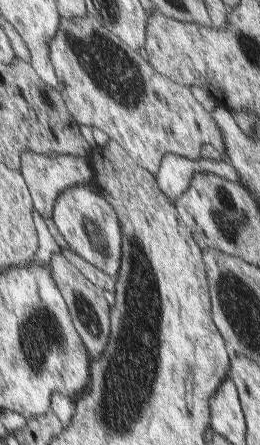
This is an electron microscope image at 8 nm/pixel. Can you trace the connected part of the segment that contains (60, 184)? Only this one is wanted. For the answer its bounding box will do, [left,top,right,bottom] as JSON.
[22,151,95,219]

